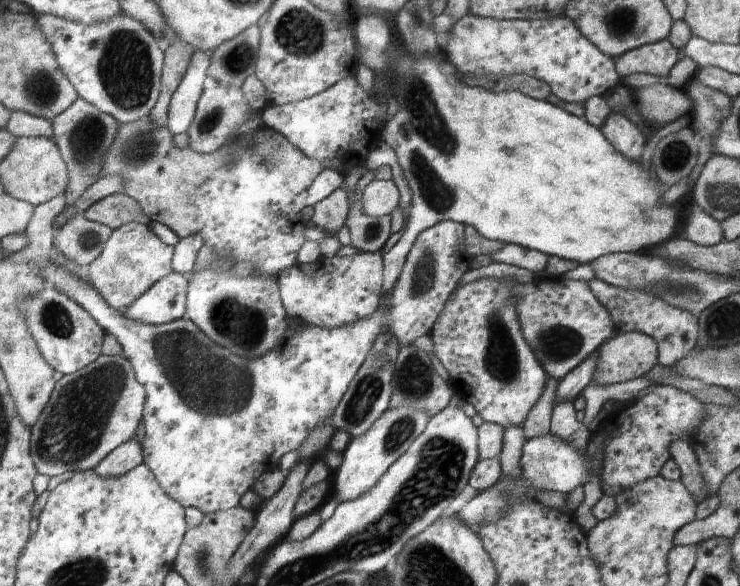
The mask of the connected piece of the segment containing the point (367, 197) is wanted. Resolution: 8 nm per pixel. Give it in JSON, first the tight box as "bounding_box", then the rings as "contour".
{"bounding_box":[362,179,399,216],"contour":[[[373,179],[362,191],[362,212],[368,216],[388,216],[398,206],[399,198],[392,179]]]}

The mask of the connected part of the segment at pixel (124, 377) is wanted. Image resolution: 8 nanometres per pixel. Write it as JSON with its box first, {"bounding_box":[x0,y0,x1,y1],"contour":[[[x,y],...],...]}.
{"bounding_box":[31,354,147,476],"contour":[[[101,354],[90,365],[72,374],[65,374],[55,382],[51,398],[44,406],[43,414],[31,426],[31,454],[36,463],[36,470],[41,475],[58,476],[64,472],[79,473],[93,470],[112,450],[134,437],[143,409],[147,402],[147,389],[135,377],[135,370],[126,356],[104,356]]]}

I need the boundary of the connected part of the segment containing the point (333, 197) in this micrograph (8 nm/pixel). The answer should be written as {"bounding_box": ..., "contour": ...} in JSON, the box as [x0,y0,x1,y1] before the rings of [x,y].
{"bounding_box":[311,188,348,234],"contour":[[[337,188],[313,207],[314,214],[311,218],[313,223],[326,232],[337,234],[348,219],[348,194]]]}

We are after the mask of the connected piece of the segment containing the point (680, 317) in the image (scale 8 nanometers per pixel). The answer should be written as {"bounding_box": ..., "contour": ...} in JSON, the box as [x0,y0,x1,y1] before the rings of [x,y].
{"bounding_box":[590,278,699,368],"contour":[[[596,278],[590,281],[590,287],[592,294],[595,294],[610,311],[616,332],[638,331],[655,339],[659,347],[659,364],[664,368],[674,366],[680,358],[684,358],[692,348],[696,347],[699,320],[694,315],[678,310],[642,290],[624,290],[624,288],[612,286],[611,283]]]}

